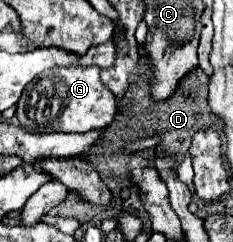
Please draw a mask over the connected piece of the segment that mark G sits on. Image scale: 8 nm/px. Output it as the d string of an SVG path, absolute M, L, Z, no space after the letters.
M54 68L28 82L18 100L16 118L28 132L88 132L106 128L116 112L118 102L100 80L100 68Z

